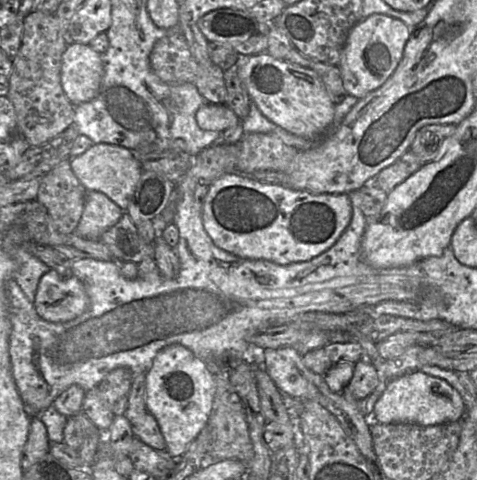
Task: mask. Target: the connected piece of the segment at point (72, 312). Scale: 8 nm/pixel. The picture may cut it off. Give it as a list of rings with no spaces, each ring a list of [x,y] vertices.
[[[50,269],[40,279],[33,303],[44,320],[64,323],[88,309],[89,297],[76,276],[62,276],[55,269]]]

